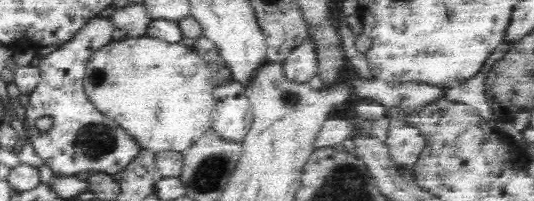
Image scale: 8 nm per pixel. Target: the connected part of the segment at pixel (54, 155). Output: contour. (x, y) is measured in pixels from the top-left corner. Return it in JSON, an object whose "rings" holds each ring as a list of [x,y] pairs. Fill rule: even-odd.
{"rings":[[[93,17],[72,39],[42,57],[39,63],[40,79],[36,89],[30,93],[22,114],[26,117],[29,138],[36,154],[57,178],[70,179],[86,172],[116,175],[141,151],[136,140],[126,130],[96,109],[84,87],[88,60],[113,40],[114,29],[116,27],[108,17]],[[40,117],[52,117],[52,128],[48,133],[41,133],[36,128],[34,123]]]}

